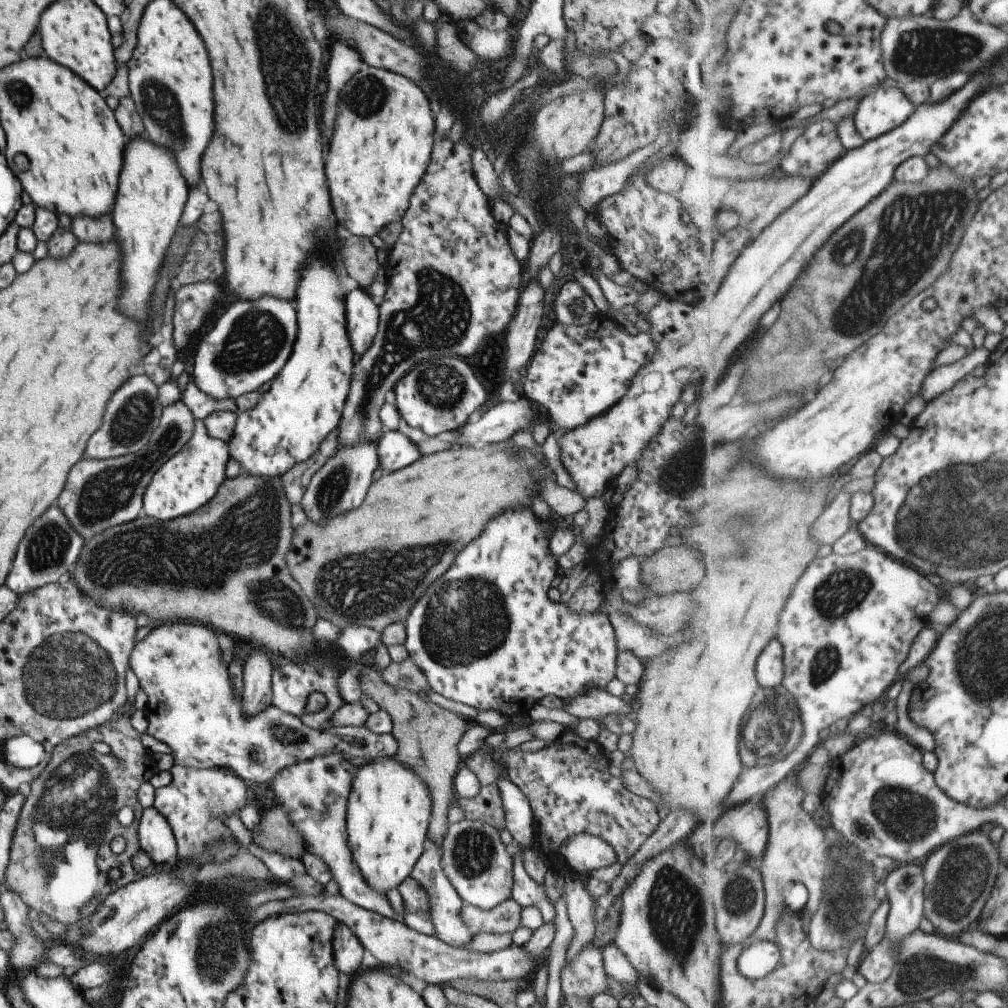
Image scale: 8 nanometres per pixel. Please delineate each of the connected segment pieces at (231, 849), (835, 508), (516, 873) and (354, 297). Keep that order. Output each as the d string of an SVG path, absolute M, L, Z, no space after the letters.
M173 766L167 786L154 790L153 808L165 816L171 828L177 850L174 858L181 862L197 862L199 866L209 862L227 862L241 846L223 826L223 816L238 814L241 808L253 802L254 795L248 784L225 766L210 769Z
M838 493L830 500L825 512L813 525L813 538L817 538L821 546L835 544L841 536L845 536L847 531L855 527L850 515L852 498L853 493Z
M516 846L511 850L512 854L512 885L510 898L515 900L521 908L537 906L540 910L542 924L553 921L553 905L545 896L545 888L527 875L523 868L522 852L527 846Z
M355 286L345 295L344 304L345 330L347 330L347 336L349 336L349 346L351 346L353 354L363 354L371 346L376 333L379 322L378 306L372 302L371 295L367 293L367 290L361 290L359 286Z

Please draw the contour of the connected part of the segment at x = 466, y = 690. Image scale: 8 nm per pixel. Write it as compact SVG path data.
M513 510L513 512L503 512L499 516L495 516L493 520L489 520L489 524L485 524L485 530L479 534L477 540L469 542L457 556L453 566L447 570L447 574L443 574L441 578L437 578L427 590L425 594L417 599L417 602L411 607L404 623L404 641L409 660L421 670L421 674L425 676L429 688L433 692L440 694L447 700L453 702L461 702L475 708L477 711L492 710L499 712L501 716L505 716L509 720L512 716L521 717L528 714L533 704L538 703L542 696L556 696L562 699L562 702L569 702L577 696L581 696L587 688L605 688L609 680L614 677L615 670L615 635L608 620L608 615L595 612L571 612L569 606L563 603L556 603L547 597L549 583L556 573L556 558L549 554L549 538L553 532L553 525L550 516L547 516L545 522L537 522L533 518L533 514L529 510Z

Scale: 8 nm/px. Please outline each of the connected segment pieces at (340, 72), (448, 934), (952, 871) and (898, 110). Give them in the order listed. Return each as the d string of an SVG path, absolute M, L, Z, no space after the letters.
M335 42L331 48L331 58L327 64L327 104L323 104L323 122L327 130L331 130L333 118L335 118L335 102L339 88L357 72L359 66L359 56L345 44L345 42Z
M431 840L423 841L423 850L419 854L419 858L413 864L409 872L409 877L414 878L427 893L429 900L429 908L431 908L431 924L433 924L433 937L437 940L441 940L449 946L449 948L463 950L469 940L471 940L471 932L465 928L465 923L459 916L459 910L461 910L462 900L457 896L457 892L445 876L441 872L441 865L439 864L439 853L437 846L431 842Z
M978 829L941 846L923 865L926 880L925 916L937 932L951 938L976 927L1003 867L1000 846L995 848L989 836Z
M900 86L879 87L859 101L854 122L861 136L871 141L899 128L915 112L915 104Z

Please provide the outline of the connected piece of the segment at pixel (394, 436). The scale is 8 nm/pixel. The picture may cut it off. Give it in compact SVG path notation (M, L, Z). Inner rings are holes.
M384 430L377 439L377 460L379 468L393 472L410 465L419 458L417 446L403 433Z

